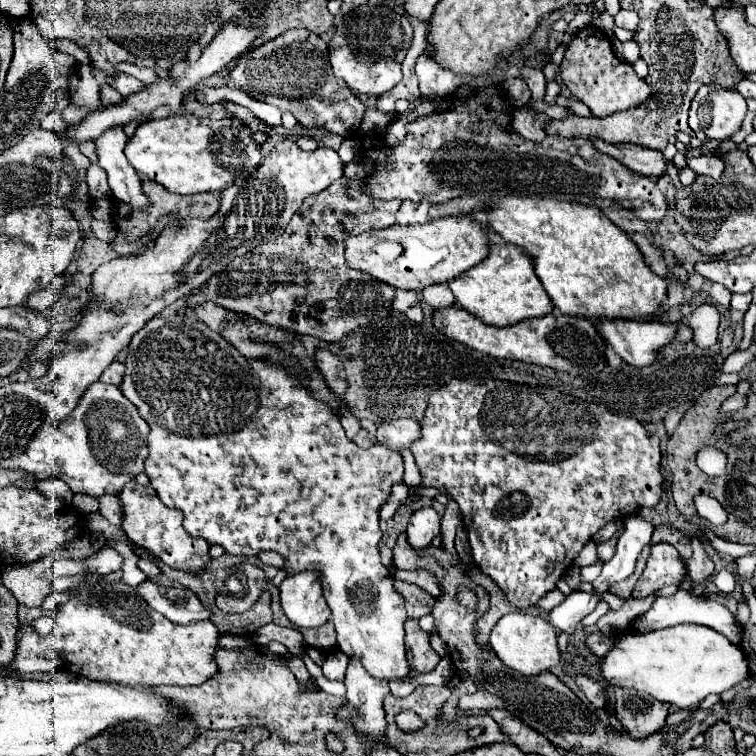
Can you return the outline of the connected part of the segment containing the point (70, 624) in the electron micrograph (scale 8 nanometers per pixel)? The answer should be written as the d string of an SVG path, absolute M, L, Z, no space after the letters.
M83 580L79 586L71 588L71 598L59 606L55 618L55 630L43 638L35 636L21 636L17 633L17 650L15 660L11 663L11 670L21 674L35 672L51 672L58 668L65 668L77 672L81 676L89 676L91 680L99 682L117 682L125 686L159 686L159 684L173 684L173 686L195 686L203 684L217 672L217 664L213 662L213 652L217 648L219 632L217 628L205 622L193 624L173 624L165 620L159 612L149 608L141 596L137 596L135 586L125 582L107 584L105 580Z

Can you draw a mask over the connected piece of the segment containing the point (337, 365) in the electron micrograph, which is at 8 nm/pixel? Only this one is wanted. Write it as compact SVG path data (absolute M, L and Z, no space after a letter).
M315 348L315 362L317 362L317 368L321 370L321 374L325 376L327 384L333 388L335 396L343 400L345 394L347 394L349 384L347 384L347 380L343 382L343 378L341 378L341 372L343 372L343 362L341 362L341 358L335 356L335 354L329 352L329 350L323 350L323 348L319 350L319 348Z

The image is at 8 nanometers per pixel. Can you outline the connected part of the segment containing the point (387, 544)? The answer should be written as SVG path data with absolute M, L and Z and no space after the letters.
M405 502L397 508L395 516L391 520L381 520L381 530L383 530L383 538L379 542L379 550L381 550L381 562L385 568L393 568L393 546L395 546L395 540L397 536L407 528L407 522L409 522L409 516L413 510L417 510L417 502Z

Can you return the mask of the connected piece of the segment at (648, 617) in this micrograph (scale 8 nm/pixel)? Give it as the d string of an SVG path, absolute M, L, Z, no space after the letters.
M685 576L683 582L679 584L679 590L677 590L675 594L671 594L671 596L659 596L659 598L653 602L653 606L651 606L643 616L639 616L639 618L635 620L633 626L637 628L637 632L645 634L645 632L669 628L669 626L675 626L675 624L691 622L691 624L703 624L703 626L715 628L717 632L725 634L733 644L739 644L743 628L741 628L741 624L737 622L735 614L733 614L729 608L725 608L723 604L719 604L719 602L713 602L713 600L703 598L703 596L695 596L695 594L691 592L691 588L693 588L693 584L691 584L689 576Z

